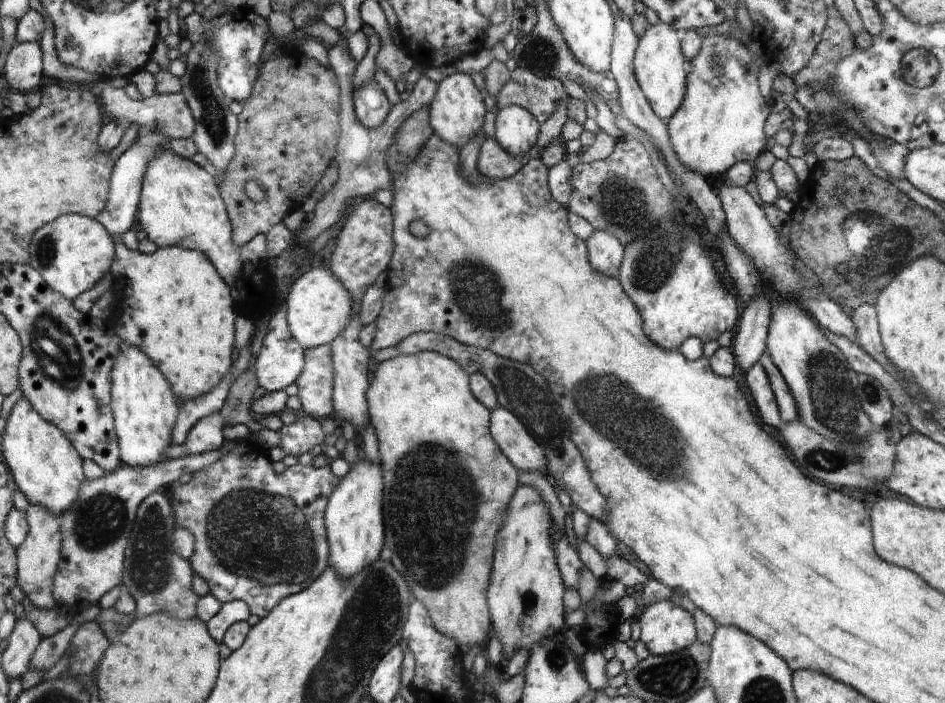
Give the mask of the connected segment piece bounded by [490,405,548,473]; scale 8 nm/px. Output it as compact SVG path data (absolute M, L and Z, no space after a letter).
M498 405L492 411L491 426L493 439L501 447L519 471L530 470L546 473L548 460L544 448L524 430L520 418Z

